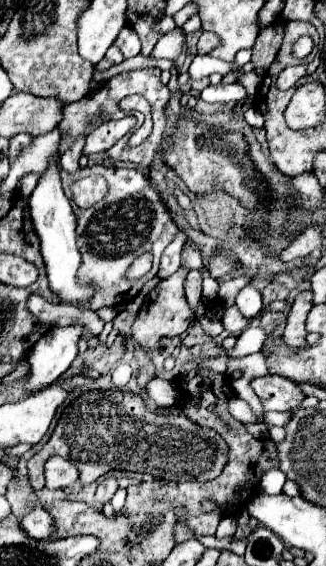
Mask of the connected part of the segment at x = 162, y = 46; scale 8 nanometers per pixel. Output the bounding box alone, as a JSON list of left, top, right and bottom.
[152,27,186,61]

